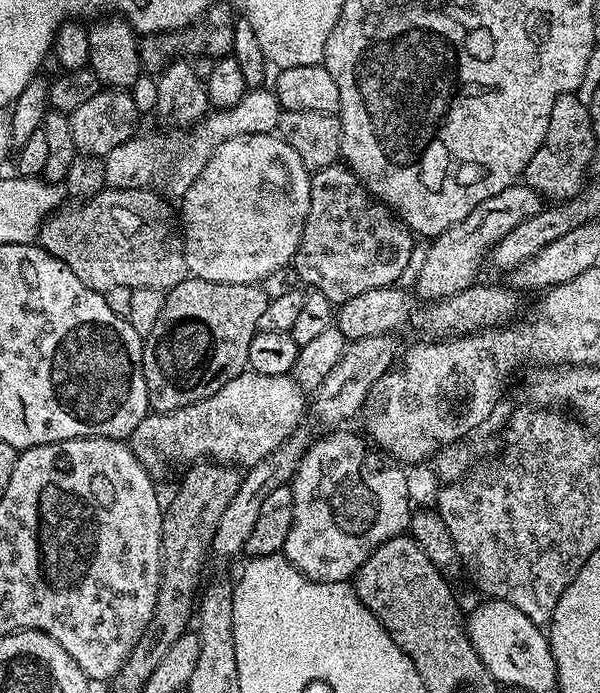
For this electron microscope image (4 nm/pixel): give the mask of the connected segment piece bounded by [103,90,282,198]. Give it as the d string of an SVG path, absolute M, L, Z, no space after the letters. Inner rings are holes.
M249 90L234 107L227 110L212 110L205 115L199 124L185 131L179 141L168 136L144 136L137 134L132 139L122 142L122 146L114 146L110 154L103 157L104 182L110 188L146 188L149 187L159 172L164 172L164 184L168 187L167 195L183 197L186 190L194 182L194 178L202 172L208 159L214 154L222 142L233 140L236 136L258 136L272 134L277 131L281 107L271 91Z

